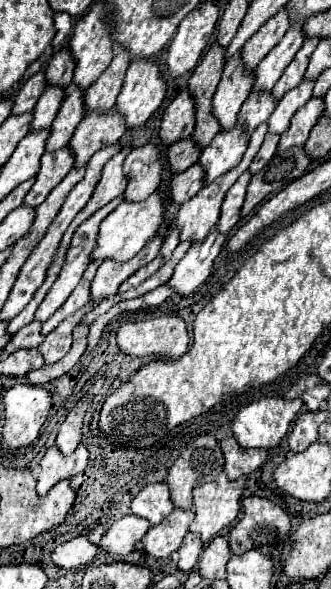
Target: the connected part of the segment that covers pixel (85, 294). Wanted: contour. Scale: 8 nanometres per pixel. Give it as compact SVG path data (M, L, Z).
M93 261L93 263L87 267L87 271L83 273L79 285L77 285L75 291L69 295L69 299L43 323L43 335L51 333L65 317L73 315L79 307L83 307L85 303L89 303L89 285L91 285L91 281L93 281L93 277L95 277L99 265L101 265L101 261Z

